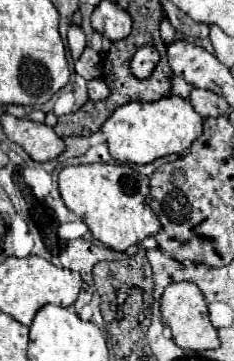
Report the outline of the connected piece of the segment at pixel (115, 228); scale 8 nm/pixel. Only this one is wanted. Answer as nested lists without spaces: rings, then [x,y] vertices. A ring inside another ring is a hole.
[[[93,163],[65,167],[59,173],[59,193],[63,203],[79,215],[93,233],[95,241],[113,251],[127,251],[131,245],[141,243],[145,237],[157,235],[161,223],[145,203],[149,195],[149,177],[139,175],[127,163]]]

